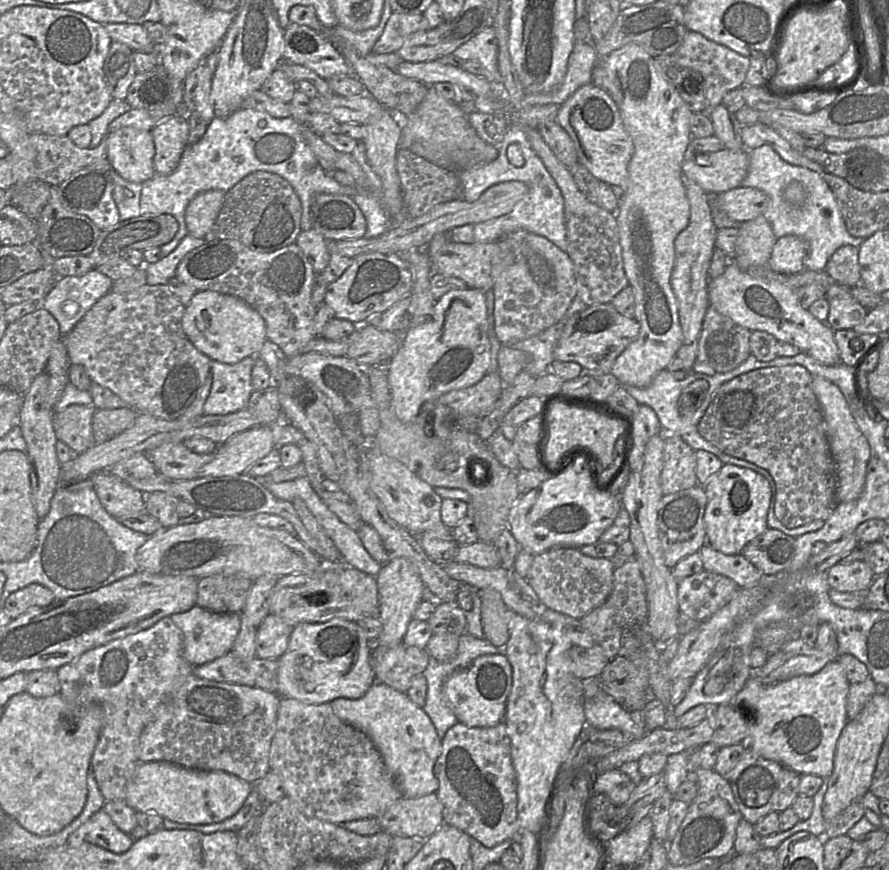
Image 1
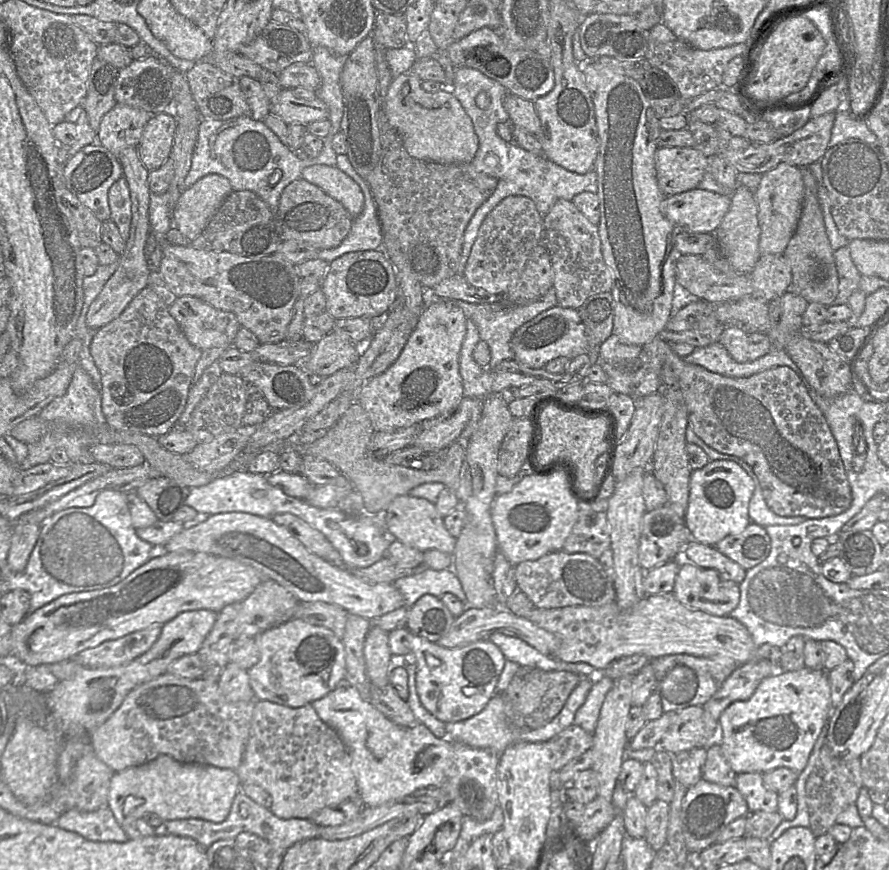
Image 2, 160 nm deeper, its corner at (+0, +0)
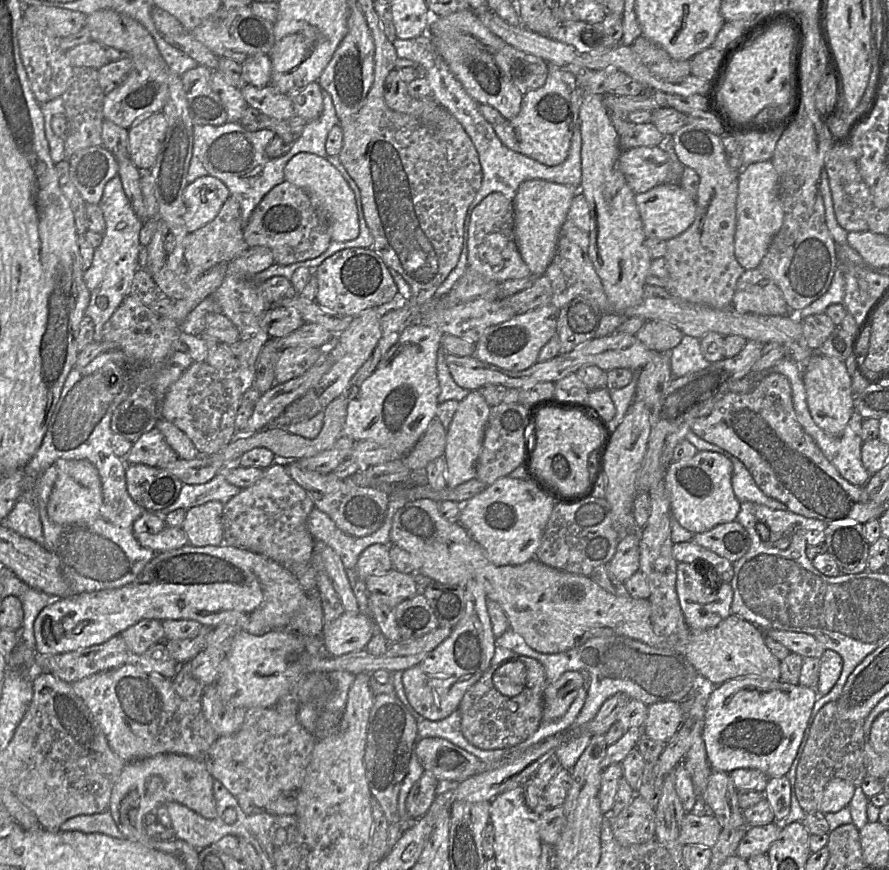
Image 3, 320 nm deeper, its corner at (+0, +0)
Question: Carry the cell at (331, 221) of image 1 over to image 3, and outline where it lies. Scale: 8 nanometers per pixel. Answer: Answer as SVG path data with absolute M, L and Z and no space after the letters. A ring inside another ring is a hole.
M287 181L272 188L262 198L243 229L247 245L269 248L278 265L289 265L320 256L333 241L331 233L330 221L313 207L307 192Z

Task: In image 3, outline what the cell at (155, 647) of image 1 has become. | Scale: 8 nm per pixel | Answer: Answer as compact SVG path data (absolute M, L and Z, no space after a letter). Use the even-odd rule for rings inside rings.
M144 619L129 627L121 634L132 658L146 652L151 646L163 642L164 629L162 621Z

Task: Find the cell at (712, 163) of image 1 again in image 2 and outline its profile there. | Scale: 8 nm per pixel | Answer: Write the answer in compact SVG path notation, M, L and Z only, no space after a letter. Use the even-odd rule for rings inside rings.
M659 147L654 160L658 186L665 196L697 188L709 168L709 157L693 147Z

